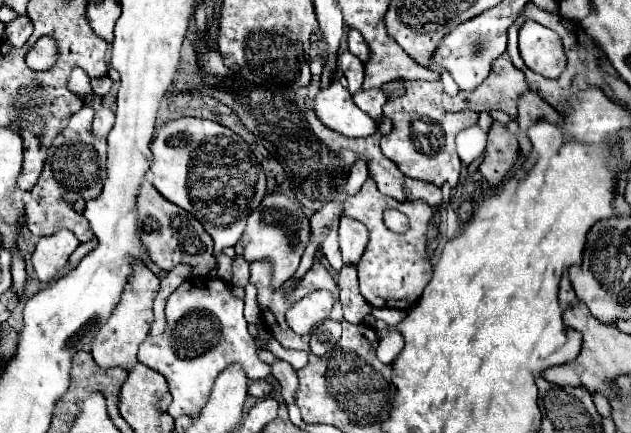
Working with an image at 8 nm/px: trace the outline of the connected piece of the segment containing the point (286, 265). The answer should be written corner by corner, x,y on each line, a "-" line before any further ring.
283,193
265,195
261,205
249,215
247,229
241,235
241,243
245,245
243,257
247,263
259,259
269,259
273,263
273,287
279,287
283,281
295,275
303,249
307,247
311,229
309,229
309,217
301,207
303,205
299,201
289,199

